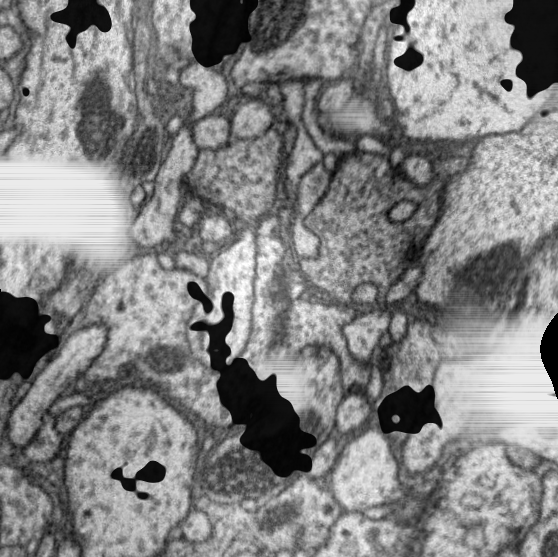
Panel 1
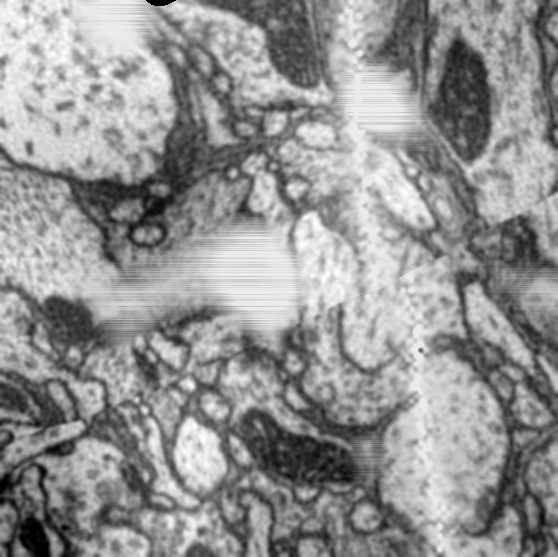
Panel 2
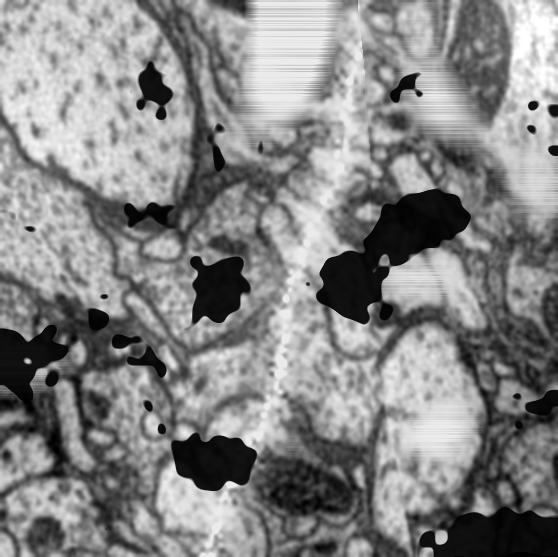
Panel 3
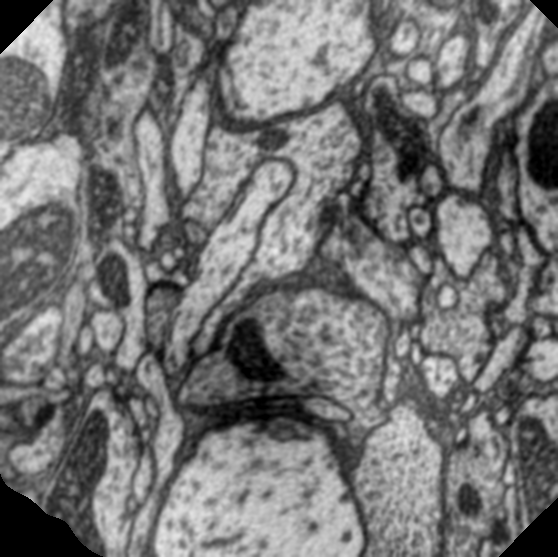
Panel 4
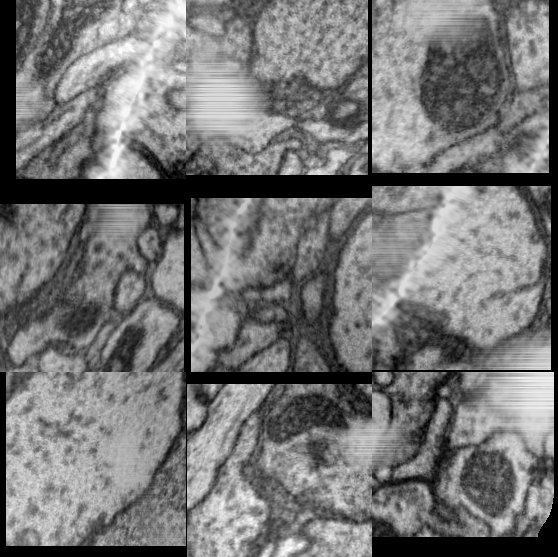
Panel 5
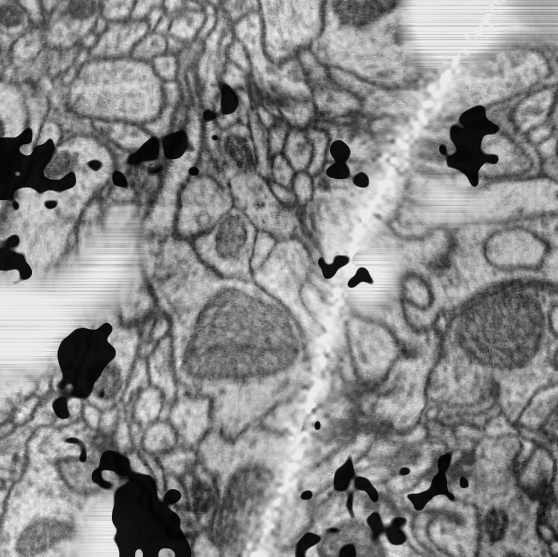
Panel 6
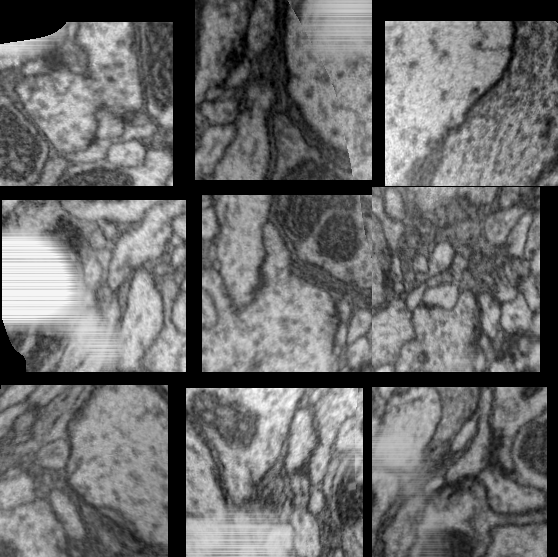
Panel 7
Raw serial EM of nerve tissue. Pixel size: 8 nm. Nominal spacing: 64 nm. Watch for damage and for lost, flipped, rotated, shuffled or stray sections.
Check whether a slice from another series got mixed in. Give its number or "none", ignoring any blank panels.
6

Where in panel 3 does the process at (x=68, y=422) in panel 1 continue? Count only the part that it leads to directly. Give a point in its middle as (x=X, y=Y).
(x=488, y=381)

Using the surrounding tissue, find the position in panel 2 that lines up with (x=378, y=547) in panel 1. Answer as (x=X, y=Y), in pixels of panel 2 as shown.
(x=186, y=535)

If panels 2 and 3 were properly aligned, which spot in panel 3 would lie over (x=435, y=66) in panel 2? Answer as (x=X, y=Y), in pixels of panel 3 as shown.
(x=453, y=22)

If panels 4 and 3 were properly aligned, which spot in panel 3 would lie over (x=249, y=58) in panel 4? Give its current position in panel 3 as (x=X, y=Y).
(x=455, y=367)

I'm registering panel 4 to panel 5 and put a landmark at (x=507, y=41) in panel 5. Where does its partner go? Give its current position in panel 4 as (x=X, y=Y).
(x=14, y=327)

